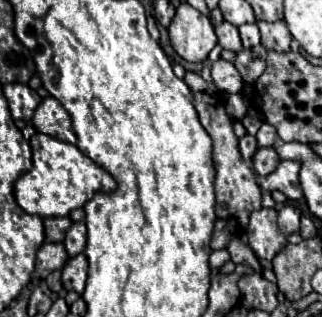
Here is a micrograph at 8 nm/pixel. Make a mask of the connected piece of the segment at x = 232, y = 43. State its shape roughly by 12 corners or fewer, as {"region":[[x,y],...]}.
{"region":[[221,22],[217,28],[219,44],[225,50],[241,52],[239,30]]}

